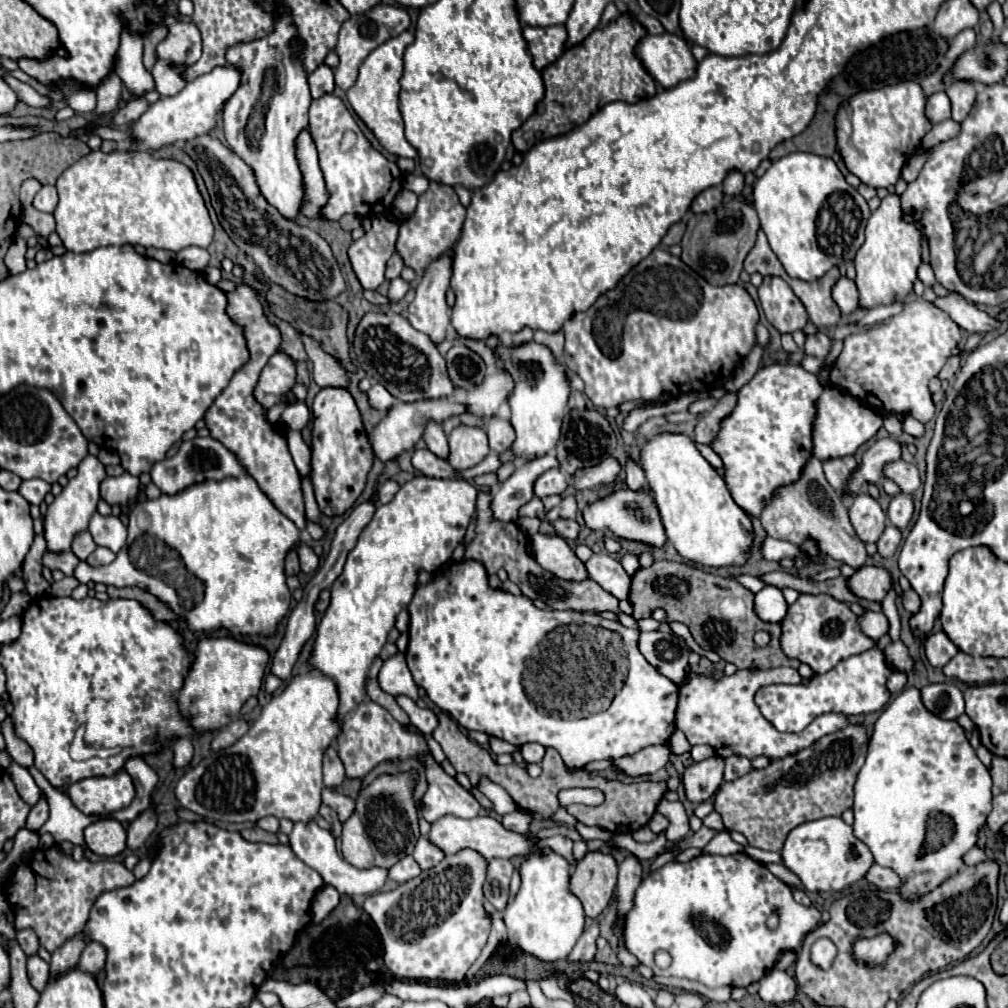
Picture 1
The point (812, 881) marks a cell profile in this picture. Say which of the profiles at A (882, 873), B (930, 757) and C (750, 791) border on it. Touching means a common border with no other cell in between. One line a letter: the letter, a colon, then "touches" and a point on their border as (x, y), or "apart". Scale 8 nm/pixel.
A: touches (866, 872)
B: touches (862, 843)
C: touches (803, 823)

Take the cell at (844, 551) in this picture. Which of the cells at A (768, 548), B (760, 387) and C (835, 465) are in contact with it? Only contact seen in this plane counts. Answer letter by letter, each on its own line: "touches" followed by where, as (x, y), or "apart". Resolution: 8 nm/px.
A: touches (782, 539)
B: touches (784, 484)
C: touches (829, 483)

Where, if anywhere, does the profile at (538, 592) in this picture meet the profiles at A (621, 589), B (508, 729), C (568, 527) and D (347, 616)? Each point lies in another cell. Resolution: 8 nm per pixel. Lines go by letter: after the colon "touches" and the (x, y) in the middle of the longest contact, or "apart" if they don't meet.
A: touches (602, 588)
B: touches (571, 610)
C: apart
D: touches (475, 501)

